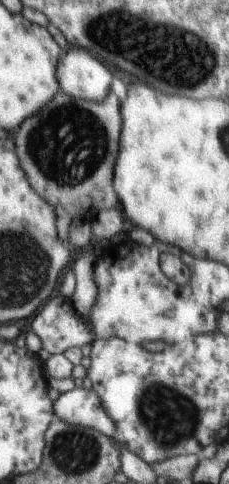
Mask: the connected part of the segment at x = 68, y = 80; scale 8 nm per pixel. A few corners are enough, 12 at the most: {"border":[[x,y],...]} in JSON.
{"border":[[83,48],[59,58],[59,86],[103,100],[113,74]]}

